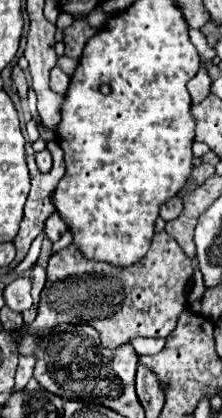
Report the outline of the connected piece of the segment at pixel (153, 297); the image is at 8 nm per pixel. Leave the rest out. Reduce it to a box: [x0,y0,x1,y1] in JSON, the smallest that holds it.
[30,230,192,348]

